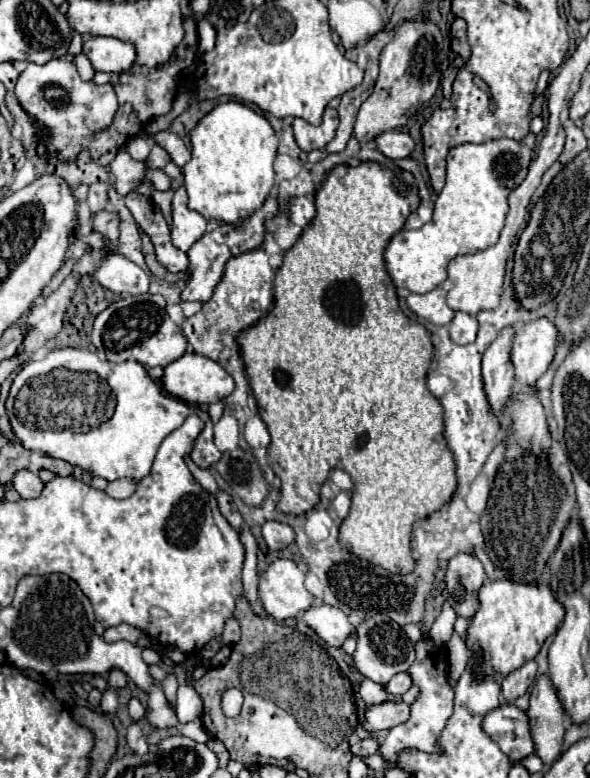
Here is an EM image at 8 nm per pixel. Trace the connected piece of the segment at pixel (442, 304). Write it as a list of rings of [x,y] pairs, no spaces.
[[[434,288],[426,294],[410,294],[406,298],[406,304],[410,306],[410,310],[416,316],[420,316],[420,318],[424,318],[436,326],[448,324],[454,316],[454,310],[446,304],[444,288]]]

